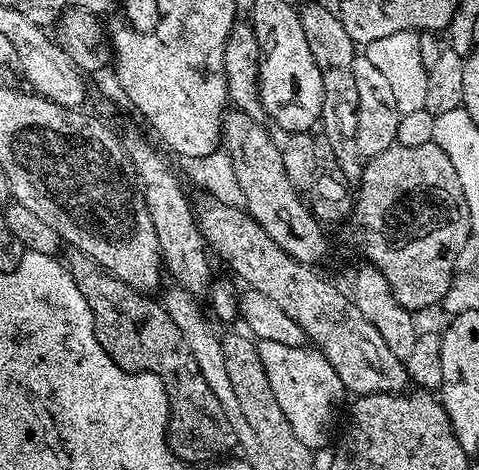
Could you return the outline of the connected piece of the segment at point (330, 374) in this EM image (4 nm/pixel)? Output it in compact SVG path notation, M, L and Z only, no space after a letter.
M258 340L256 345L273 395L289 420L289 425L293 427L294 435L313 451L326 448L332 442L333 419L341 407L343 397L347 395L332 365L322 352L309 345L291 345L277 340Z

